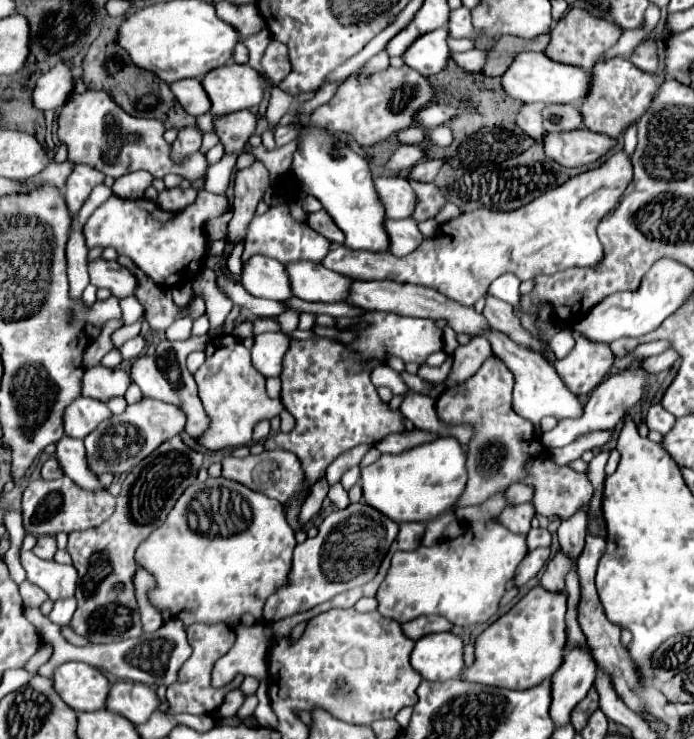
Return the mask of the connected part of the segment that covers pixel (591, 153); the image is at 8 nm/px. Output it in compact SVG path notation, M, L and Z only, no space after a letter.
M589 129L569 133L549 133L543 139L545 155L563 167L585 167L599 161L607 151L617 147L617 139Z

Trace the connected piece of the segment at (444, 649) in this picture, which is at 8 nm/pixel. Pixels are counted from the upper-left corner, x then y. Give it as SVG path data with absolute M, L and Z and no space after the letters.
M455 633L425 635L415 643L411 665L427 681L457 679L463 669L463 639Z

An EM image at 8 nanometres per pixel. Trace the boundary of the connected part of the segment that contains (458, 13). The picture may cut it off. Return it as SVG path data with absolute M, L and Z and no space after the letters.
M459 7L459 9L451 11L451 19L449 19L447 29L449 29L449 35L451 35L453 39L461 39L461 37L465 37L465 39L477 41L477 39L485 37L485 35L477 33L477 29L473 29L473 23L471 23L471 11L469 11L467 7Z

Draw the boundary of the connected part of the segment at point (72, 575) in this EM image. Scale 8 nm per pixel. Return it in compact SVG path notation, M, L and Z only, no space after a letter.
M21 551L21 563L27 571L27 581L39 585L51 601L75 597L77 571L73 565L61 565L57 561L45 561L31 551Z

